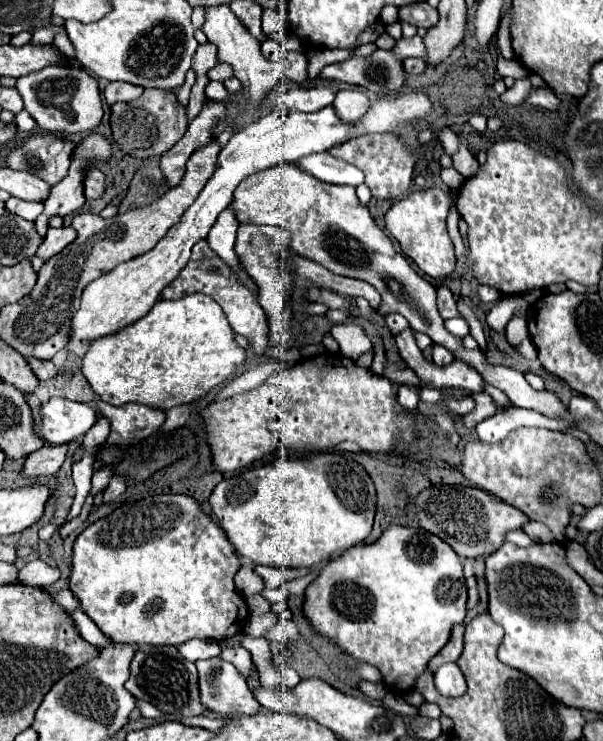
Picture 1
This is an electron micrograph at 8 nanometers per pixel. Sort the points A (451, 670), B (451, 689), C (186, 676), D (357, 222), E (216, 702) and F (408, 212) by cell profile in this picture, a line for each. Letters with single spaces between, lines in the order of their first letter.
A B
C
D
E
F

